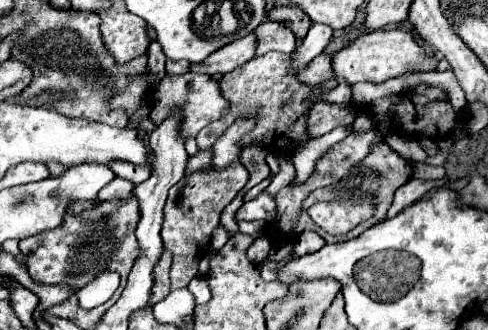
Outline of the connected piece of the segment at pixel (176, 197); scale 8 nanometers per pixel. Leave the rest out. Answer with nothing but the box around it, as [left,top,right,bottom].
[160,164,248,288]

